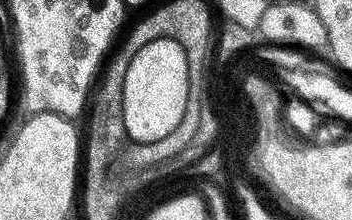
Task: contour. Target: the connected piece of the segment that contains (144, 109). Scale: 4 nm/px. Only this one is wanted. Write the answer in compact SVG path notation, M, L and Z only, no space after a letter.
M175 39L155 40L147 48L139 48L123 84L122 118L126 135L134 143L162 140L183 120L187 94L187 56Z

